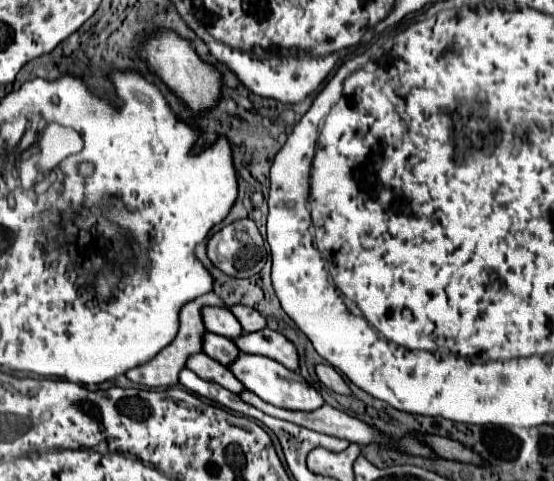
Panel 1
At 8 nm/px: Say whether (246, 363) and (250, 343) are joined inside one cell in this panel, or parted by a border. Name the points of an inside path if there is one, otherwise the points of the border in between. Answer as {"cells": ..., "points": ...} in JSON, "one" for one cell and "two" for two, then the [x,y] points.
{"cells":"two","points":[[240,353],[267,356],[267,358],[282,364],[287,370],[296,371]]}

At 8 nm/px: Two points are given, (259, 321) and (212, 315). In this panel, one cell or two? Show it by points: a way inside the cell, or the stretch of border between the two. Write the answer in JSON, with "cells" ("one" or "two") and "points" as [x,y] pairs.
{"cells":"two","points":[[229,309],[235,315],[235,318],[237,318],[239,324],[241,324],[241,326],[243,327],[243,332]]}

